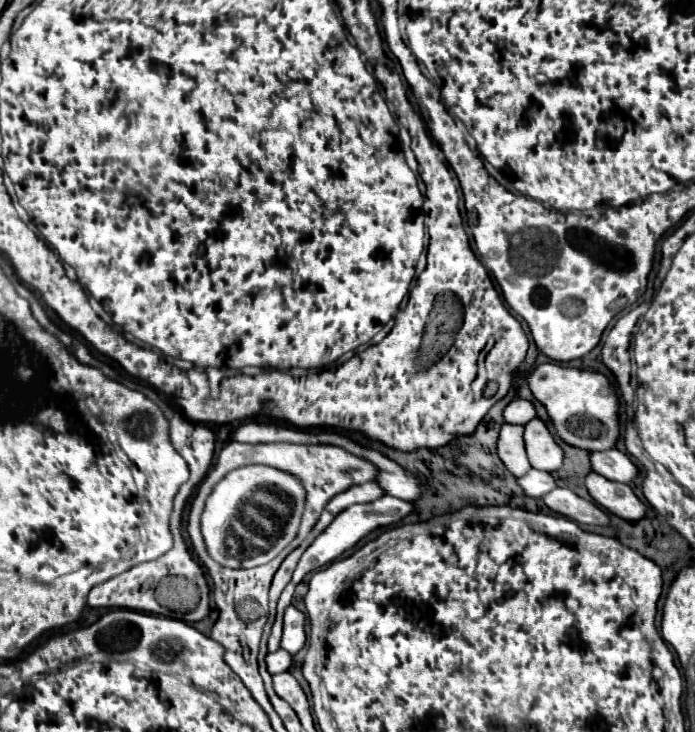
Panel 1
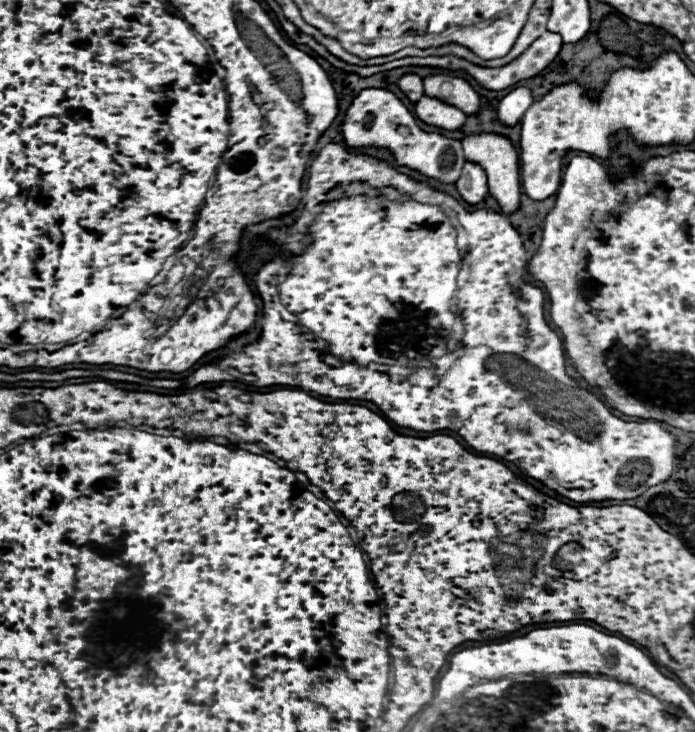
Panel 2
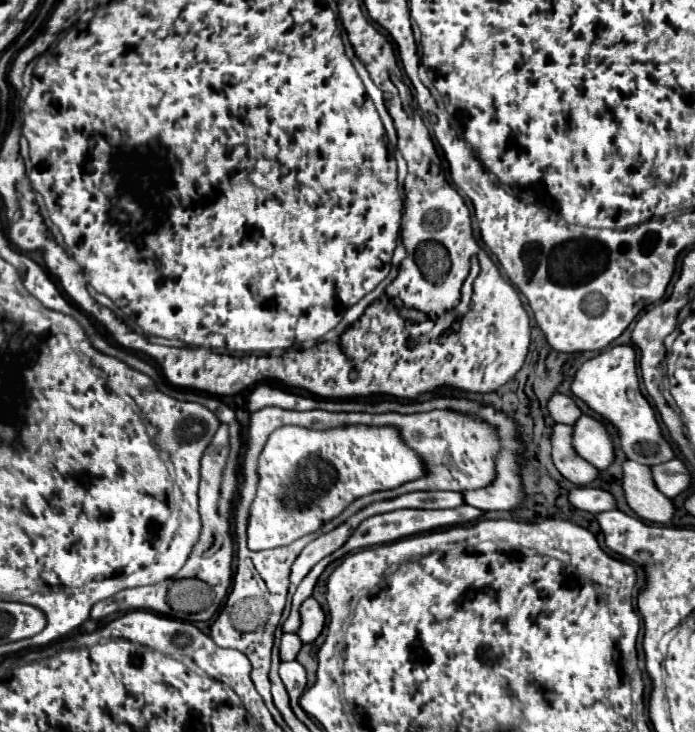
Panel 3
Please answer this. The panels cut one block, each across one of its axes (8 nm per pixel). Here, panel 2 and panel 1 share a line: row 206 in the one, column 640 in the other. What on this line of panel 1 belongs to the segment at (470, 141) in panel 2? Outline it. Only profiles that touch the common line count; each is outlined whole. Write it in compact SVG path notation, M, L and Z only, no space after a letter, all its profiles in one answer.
M590 472L584 480L590 496L594 498L594 502L598 506L602 506L604 510L624 518L624 520L640 520L644 518L644 504L642 500L638 500L638 496L632 492L632 488L628 484L620 484L620 482L610 482L604 476Z

